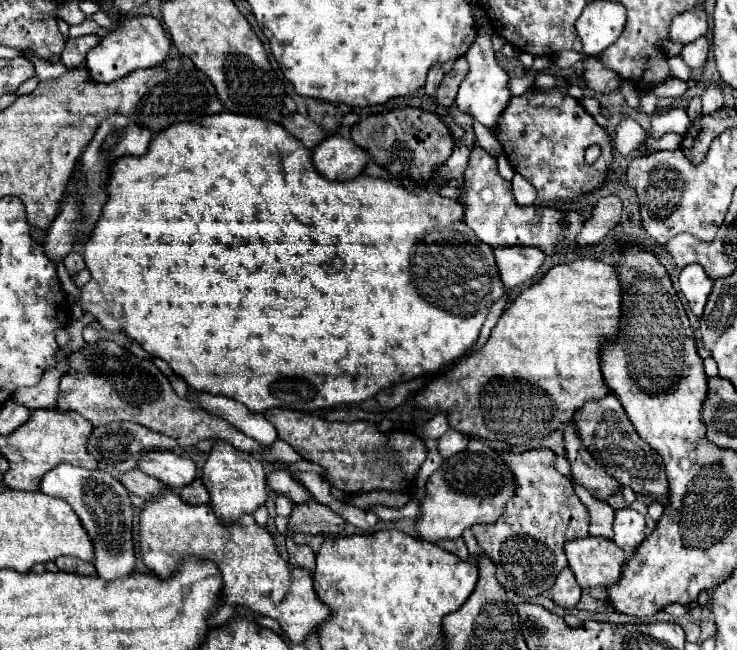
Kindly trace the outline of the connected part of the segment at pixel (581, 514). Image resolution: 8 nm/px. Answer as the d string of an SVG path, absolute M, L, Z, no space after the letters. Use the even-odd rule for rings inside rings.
M536 447L520 455L500 453L500 457L512 469L516 493L496 523L476 525L472 531L482 551L496 563L496 577L506 591L514 591L522 599L546 595L556 575L568 567L564 543L576 535L588 537L588 509L574 493L570 479L554 469L556 455L552 449Z

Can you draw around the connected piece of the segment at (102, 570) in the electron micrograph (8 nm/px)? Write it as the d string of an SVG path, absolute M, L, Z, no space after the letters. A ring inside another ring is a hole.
M58 465L48 471L40 483L40 491L52 497L60 497L78 513L80 523L88 531L94 543L94 565L102 579L112 581L118 577L128 577L136 571L136 555L132 541L134 525L134 505L130 493L118 479L106 471L88 471L76 465Z

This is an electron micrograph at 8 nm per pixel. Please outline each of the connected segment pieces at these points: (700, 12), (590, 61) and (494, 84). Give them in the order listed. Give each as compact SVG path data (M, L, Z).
M694 9L686 11L678 17L674 17L670 25L670 41L680 41L680 43L692 43L698 37L708 35L708 21L704 9Z
M584 57L584 85L590 87L596 93L612 93L618 91L622 85L622 77L604 67L600 61L596 61L596 57Z
M484 23L478 31L478 37L476 41L472 43L472 47L468 49L468 53L464 55L466 61L468 61L468 75L464 77L464 81L460 83L460 89L458 89L458 97L456 97L456 105L460 111L472 115L478 123L486 125L486 127L494 127L500 113L506 109L508 101L510 101L510 91L506 87L508 83L508 75L506 71L502 71L498 67L498 61L496 61L496 53L492 49L492 41L490 41L490 35L492 35L492 27L488 23Z

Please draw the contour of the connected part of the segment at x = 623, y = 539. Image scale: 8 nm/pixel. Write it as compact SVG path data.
M626 507L614 513L614 543L620 545L626 553L632 553L640 541L644 541L644 533L646 523L638 511Z

